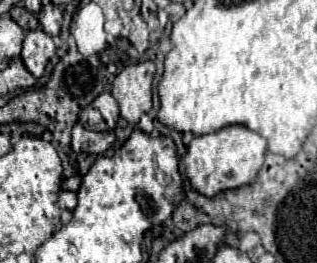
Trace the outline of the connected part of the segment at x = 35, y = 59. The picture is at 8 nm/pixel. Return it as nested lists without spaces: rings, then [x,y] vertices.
[[[35,29],[35,31],[29,31],[23,39],[21,59],[25,61],[25,67],[31,71],[33,77],[41,77],[47,61],[55,55],[55,51],[57,47],[53,39],[43,29]]]

